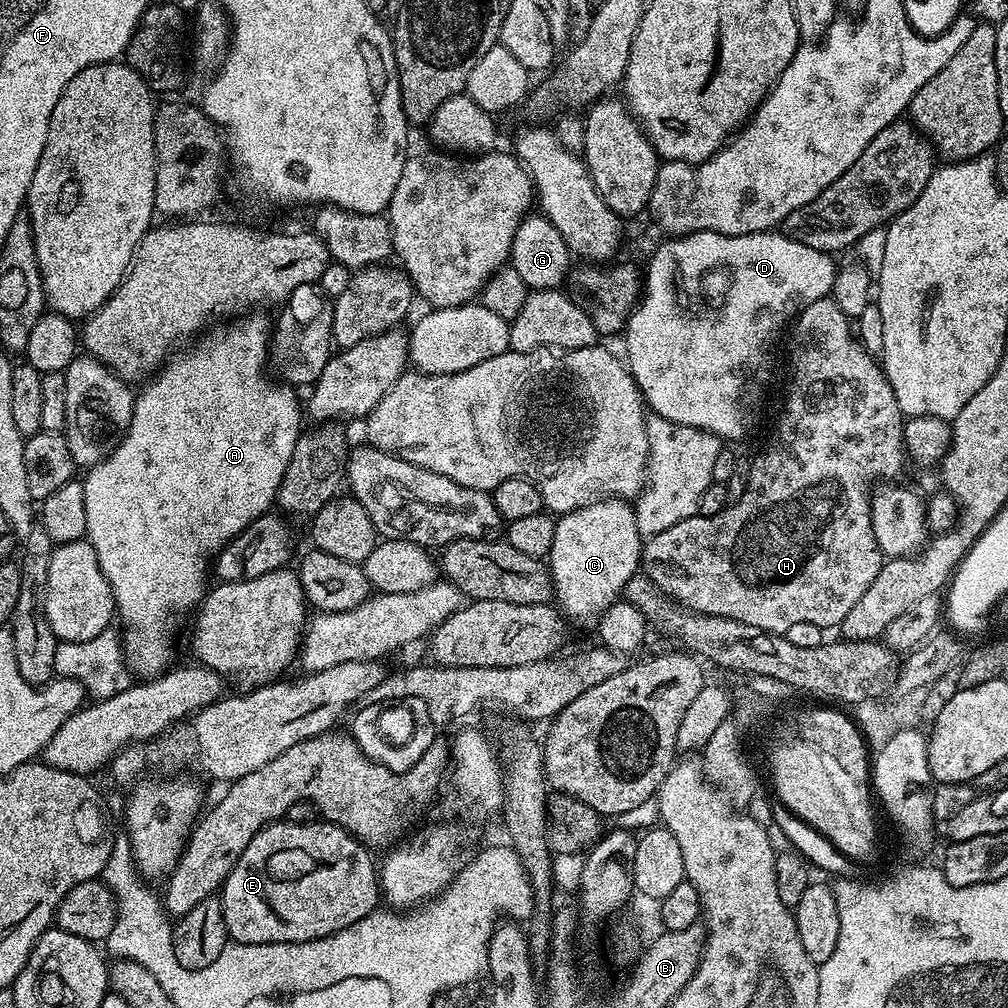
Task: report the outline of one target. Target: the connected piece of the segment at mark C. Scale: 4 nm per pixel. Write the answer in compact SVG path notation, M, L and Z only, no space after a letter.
M595 500L556 520L554 546L550 546L546 567L552 573L555 603L565 617L580 624L599 621L604 611L621 599L624 587L641 564L642 537L638 534L636 509L629 501Z

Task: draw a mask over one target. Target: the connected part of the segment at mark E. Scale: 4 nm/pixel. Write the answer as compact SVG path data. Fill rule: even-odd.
M273 822L266 824L261 832L254 834L254 838L250 838L246 850L242 850L242 854L238 858L234 870L230 870L230 874L224 880L218 893L220 909L224 915L224 925L226 926L229 937L237 944L293 944L294 942L321 940L338 930L346 930L346 926L354 926L354 922L366 918L366 914L377 911L379 904L376 903L381 903L382 900L378 868L375 863L372 865L372 856L373 853L365 848L360 841L354 839L345 828L340 828L336 824L327 822L313 822L308 824Z

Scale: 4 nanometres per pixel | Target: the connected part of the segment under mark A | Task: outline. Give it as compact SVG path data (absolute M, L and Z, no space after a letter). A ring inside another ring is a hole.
M251 316L239 322L225 323L228 325L224 329L210 336L205 335L204 344L190 349L189 352L177 351L165 363L163 369L157 371L154 378L149 379L141 387L145 388L135 393L132 421L128 427L128 433L121 438L119 446L112 451L108 459L97 464L95 468L87 469L85 476L88 477L83 477L82 480L86 494L86 526L88 527L86 539L96 552L102 574L112 587L118 620L124 623L122 643L124 655L128 659L128 667L140 678L160 676L173 667L172 632L169 629L168 616L174 615L175 612L184 612L187 608L195 609L199 605L209 591L210 584L207 584L207 580L208 576L210 580L210 569L213 567L216 554L222 551L237 534L250 527L258 517L265 515L275 505L282 474L286 474L286 466L290 466L296 440L302 435L301 401L300 404L296 401L296 396L292 393L295 391L289 385L277 382L266 371L266 365L270 360L270 320L264 316Z

